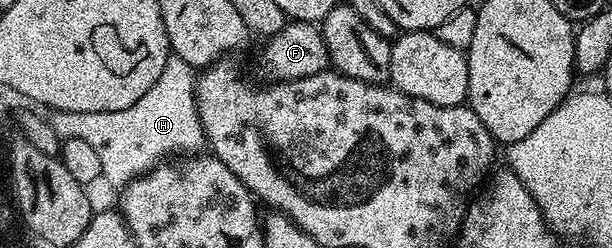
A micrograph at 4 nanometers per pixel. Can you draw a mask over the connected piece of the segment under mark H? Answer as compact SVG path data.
M170 53L155 86L126 110L53 112L48 122L60 141L80 138L90 143L102 162L104 183L119 190L172 157L169 156L172 153L191 156L204 147L205 131L198 116L196 77L196 71L189 63Z

